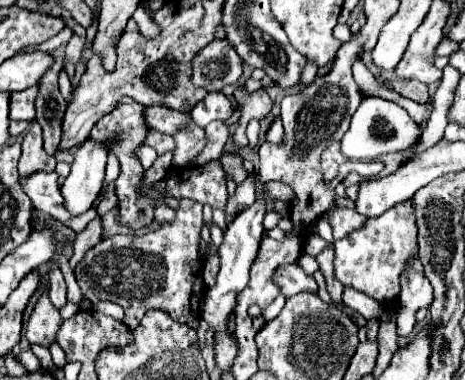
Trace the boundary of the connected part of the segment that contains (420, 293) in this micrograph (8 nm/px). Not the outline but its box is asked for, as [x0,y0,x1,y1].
[398,254,432,336]

